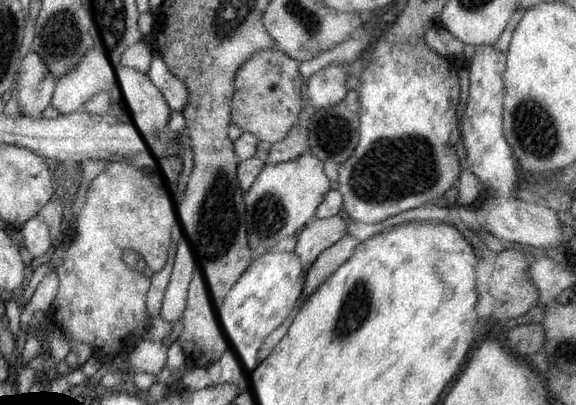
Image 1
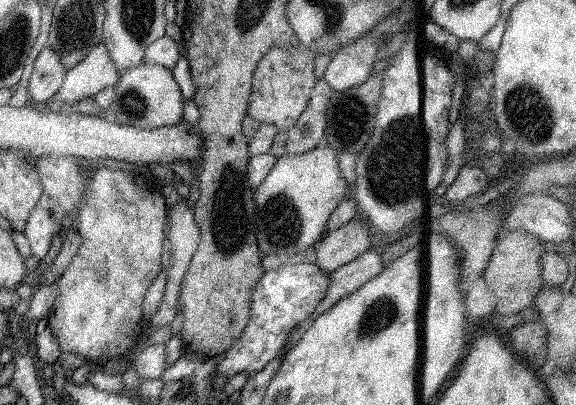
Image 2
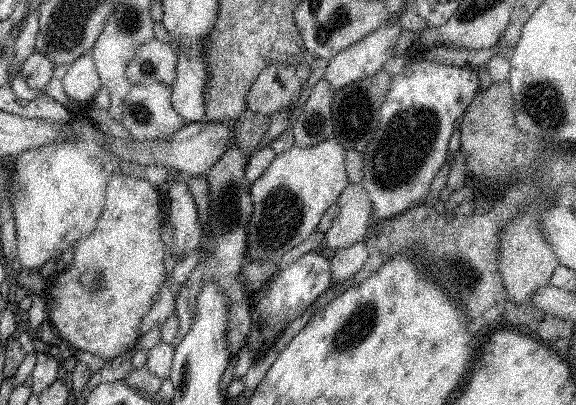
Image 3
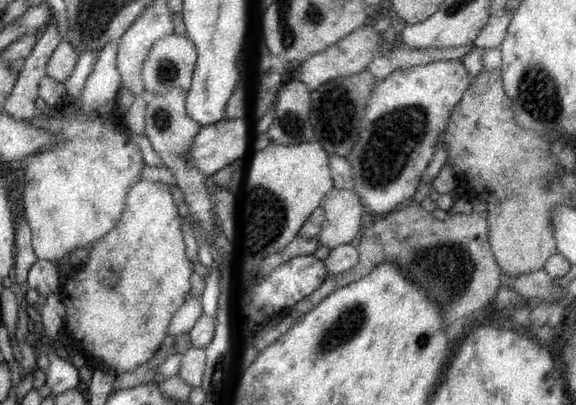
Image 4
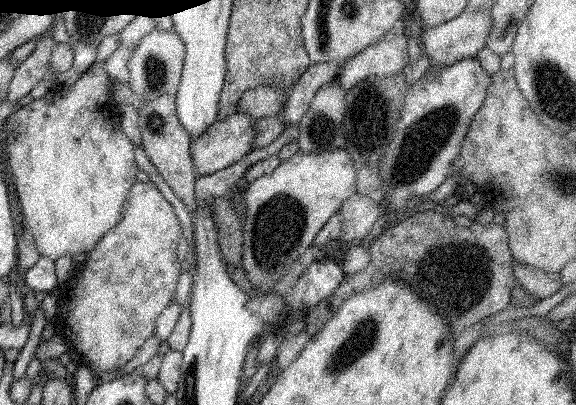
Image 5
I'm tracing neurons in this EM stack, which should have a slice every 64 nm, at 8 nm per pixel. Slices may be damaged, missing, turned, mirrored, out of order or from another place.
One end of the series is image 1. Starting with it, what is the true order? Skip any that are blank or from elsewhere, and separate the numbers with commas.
1, 2, 3, 4, 5

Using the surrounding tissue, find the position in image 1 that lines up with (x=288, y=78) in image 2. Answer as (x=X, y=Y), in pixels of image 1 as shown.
(x=274, y=88)

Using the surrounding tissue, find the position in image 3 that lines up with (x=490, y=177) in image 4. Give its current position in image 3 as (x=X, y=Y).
(x=497, y=178)

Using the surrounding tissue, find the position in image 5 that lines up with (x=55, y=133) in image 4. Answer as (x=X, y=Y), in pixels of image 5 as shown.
(x=40, y=127)

